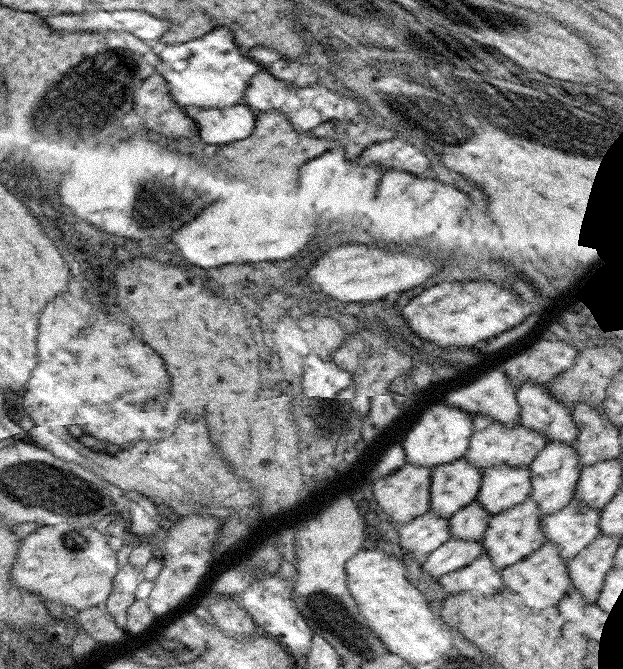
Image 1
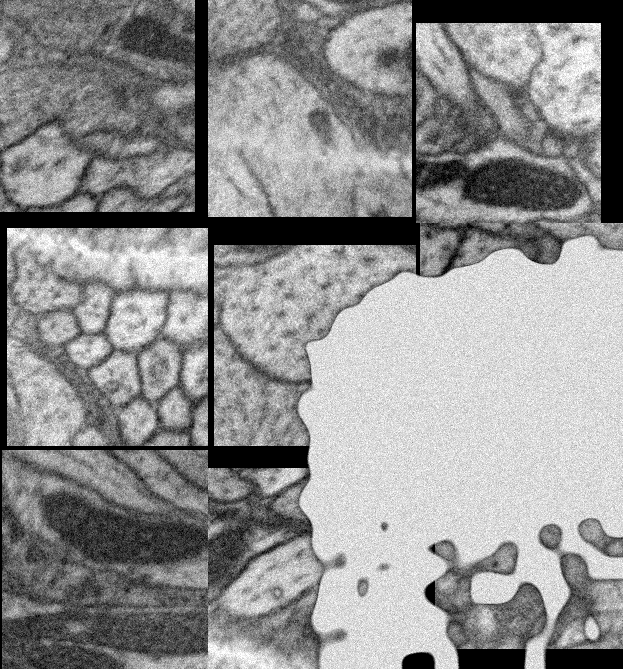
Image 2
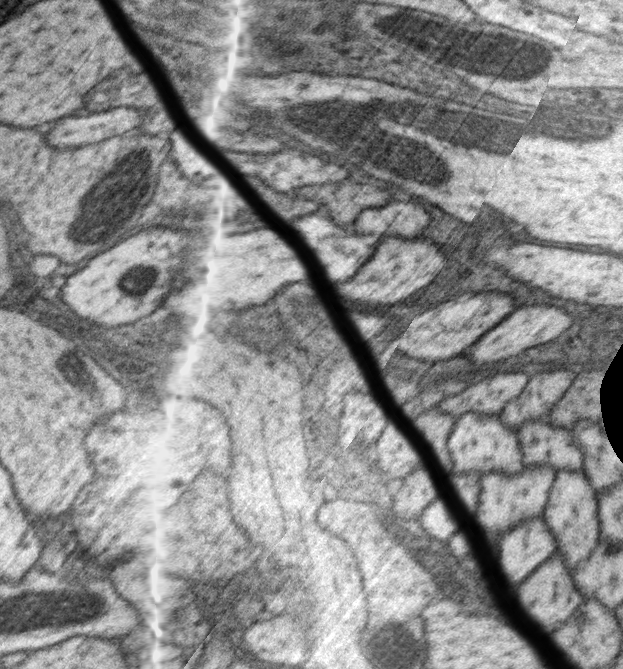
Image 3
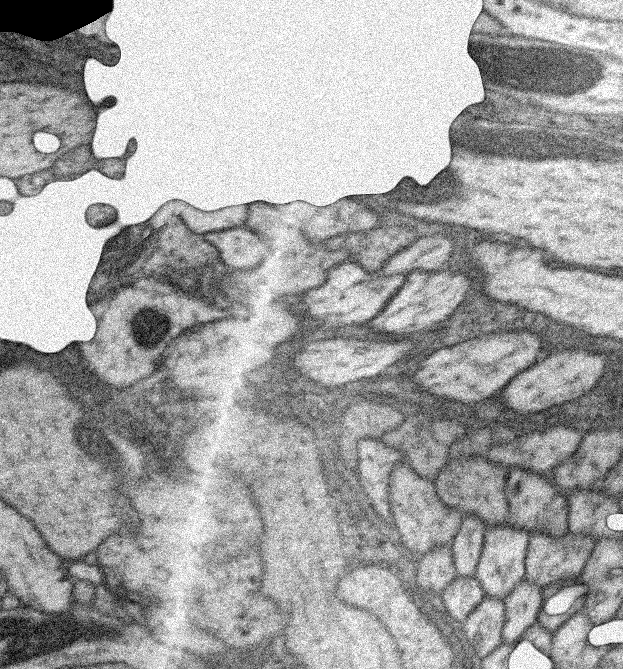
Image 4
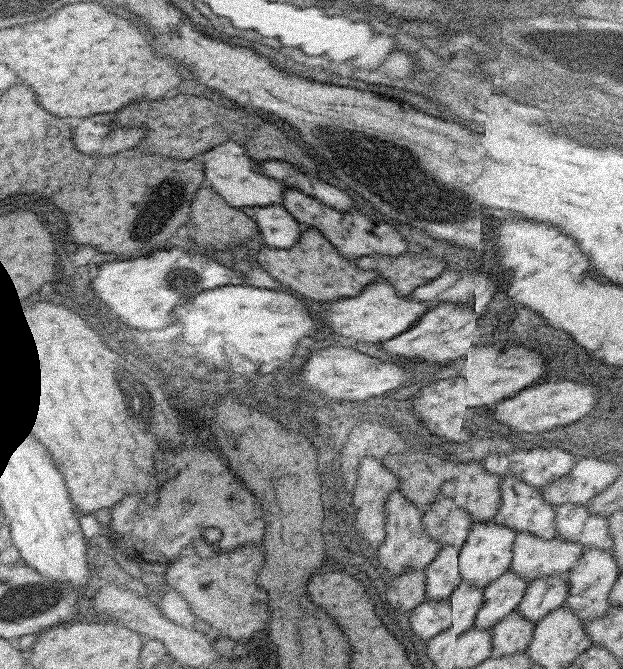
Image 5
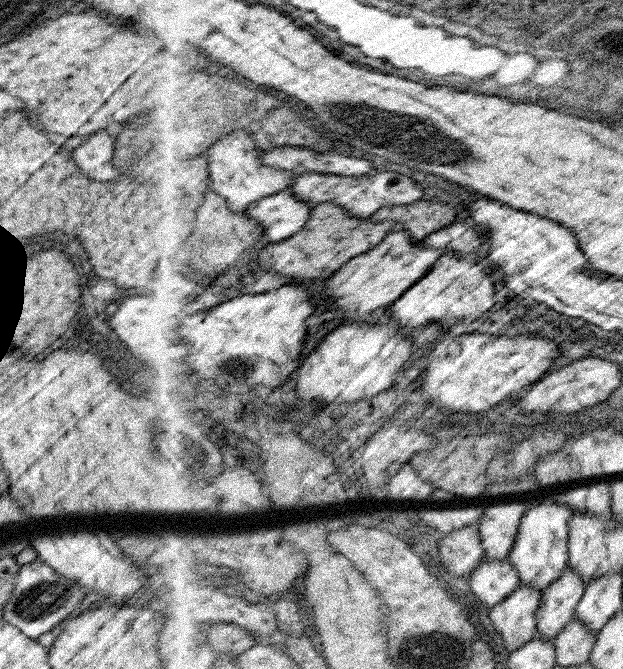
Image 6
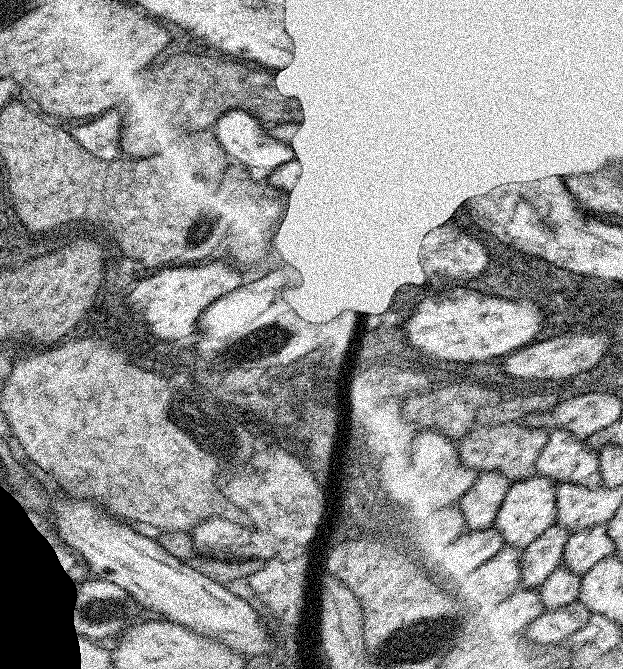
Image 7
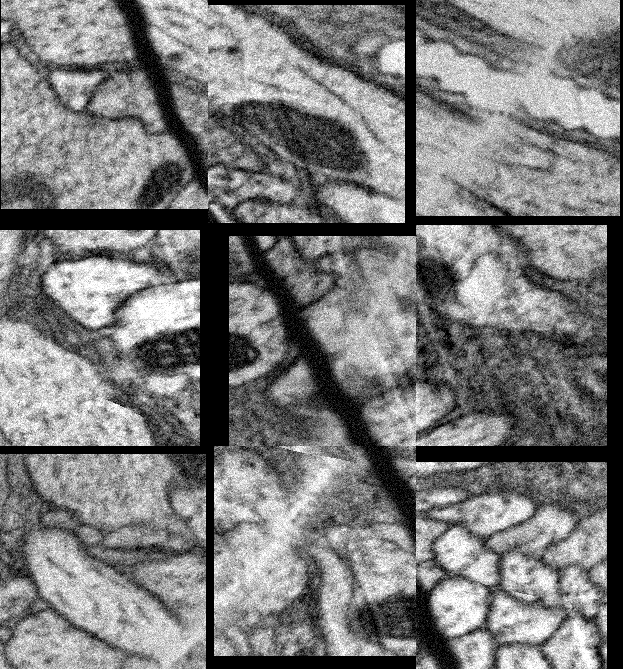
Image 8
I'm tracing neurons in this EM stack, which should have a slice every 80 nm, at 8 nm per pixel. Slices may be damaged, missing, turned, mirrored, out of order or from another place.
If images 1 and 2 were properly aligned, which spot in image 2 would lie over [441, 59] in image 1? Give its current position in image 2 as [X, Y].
[95, 606]

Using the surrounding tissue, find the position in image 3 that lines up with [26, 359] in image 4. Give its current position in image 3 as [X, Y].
[6, 314]

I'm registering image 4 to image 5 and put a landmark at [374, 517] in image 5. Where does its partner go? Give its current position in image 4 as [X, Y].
[386, 507]

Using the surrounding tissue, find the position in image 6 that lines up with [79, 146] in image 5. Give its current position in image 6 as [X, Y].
[94, 167]

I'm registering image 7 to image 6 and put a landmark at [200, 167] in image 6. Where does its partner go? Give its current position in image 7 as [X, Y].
[216, 134]

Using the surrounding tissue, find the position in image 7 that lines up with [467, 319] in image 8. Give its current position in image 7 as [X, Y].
[528, 254]

